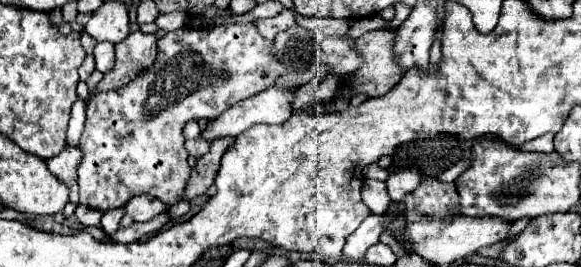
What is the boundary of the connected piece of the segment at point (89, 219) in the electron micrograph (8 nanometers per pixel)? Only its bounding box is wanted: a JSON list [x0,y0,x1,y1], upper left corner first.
[76,206,102,226]

